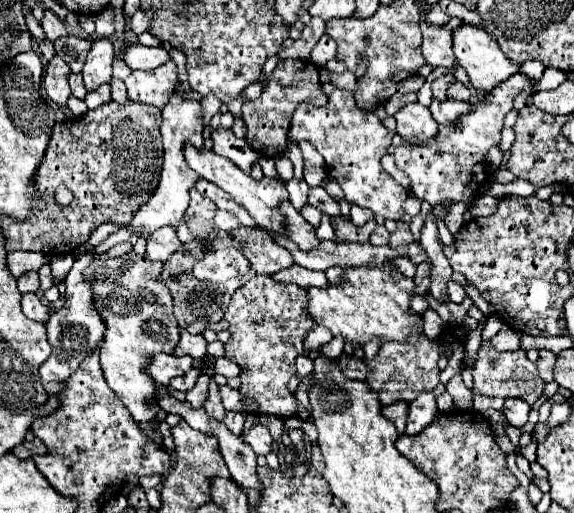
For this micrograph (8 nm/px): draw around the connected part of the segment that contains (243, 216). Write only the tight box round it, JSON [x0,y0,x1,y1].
[196,179,268,231]

